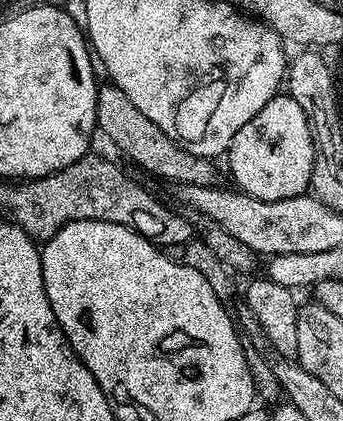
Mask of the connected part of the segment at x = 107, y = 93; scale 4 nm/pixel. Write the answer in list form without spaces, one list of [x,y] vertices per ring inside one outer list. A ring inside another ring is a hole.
[[[113,85],[106,86],[99,87],[95,122],[101,135],[104,135],[125,158],[132,159],[137,166],[144,167],[145,170],[152,171],[153,174],[160,175],[163,179],[168,179],[171,185],[184,183],[202,187],[216,186],[214,167],[216,164],[212,160],[201,157],[197,153],[189,153],[177,141],[173,141],[168,135],[161,133],[161,129],[157,129],[157,125],[153,125],[153,121],[149,121],[149,117],[145,117],[145,113],[141,113],[141,109],[137,109],[133,105],[133,101],[129,101],[129,97],[125,97],[125,93],[121,93],[121,89],[117,89]]]

